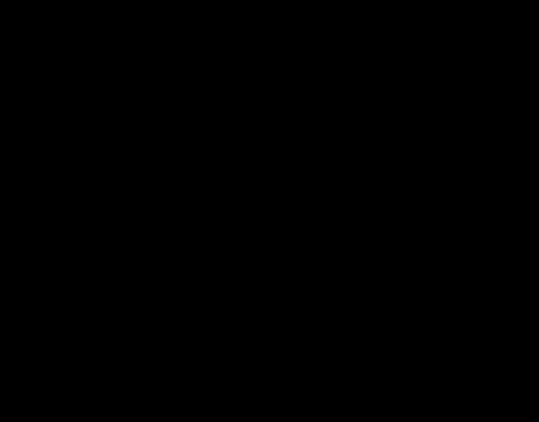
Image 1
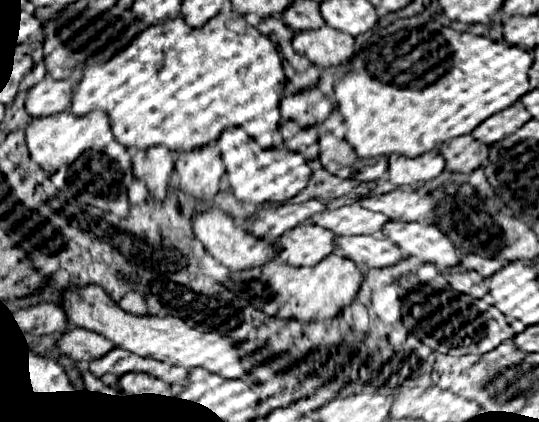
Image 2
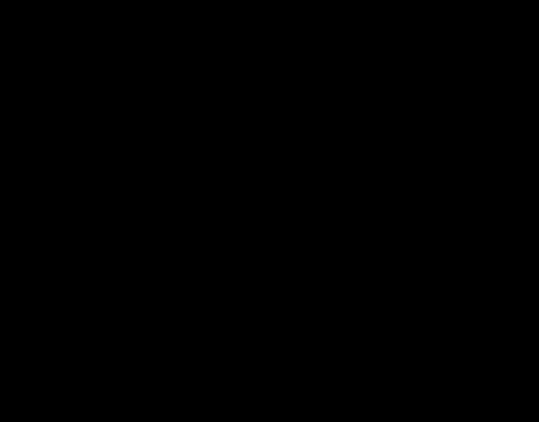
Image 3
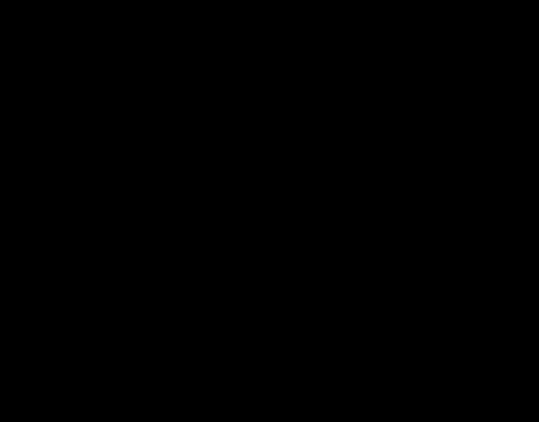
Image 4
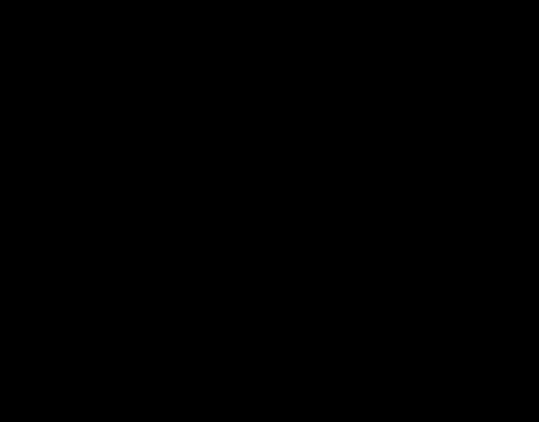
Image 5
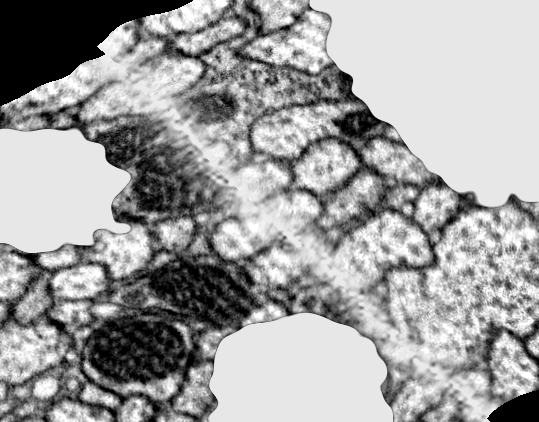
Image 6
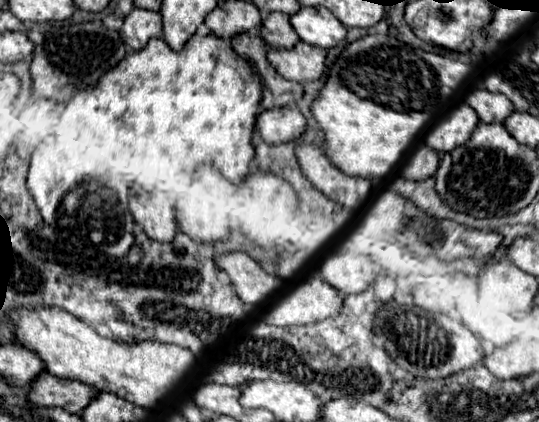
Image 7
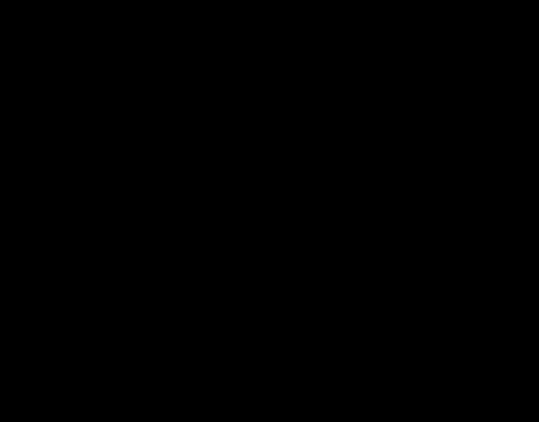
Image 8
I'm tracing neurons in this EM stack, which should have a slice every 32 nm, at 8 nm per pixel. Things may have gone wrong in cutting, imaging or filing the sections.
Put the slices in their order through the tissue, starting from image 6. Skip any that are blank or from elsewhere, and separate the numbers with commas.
6, 2, 7

